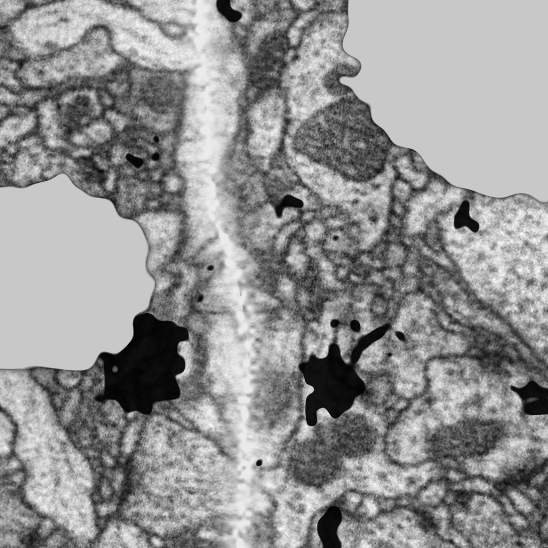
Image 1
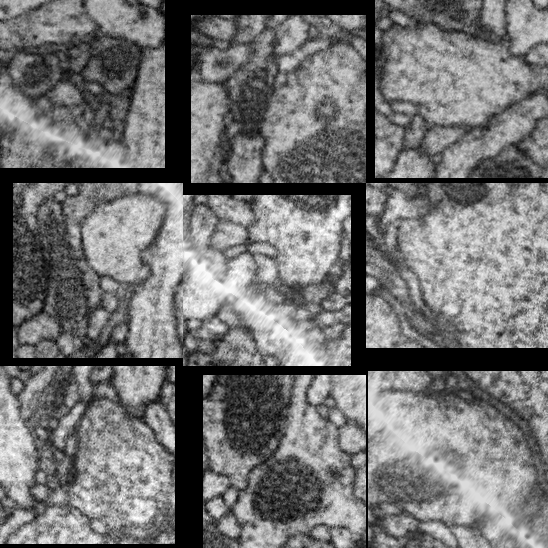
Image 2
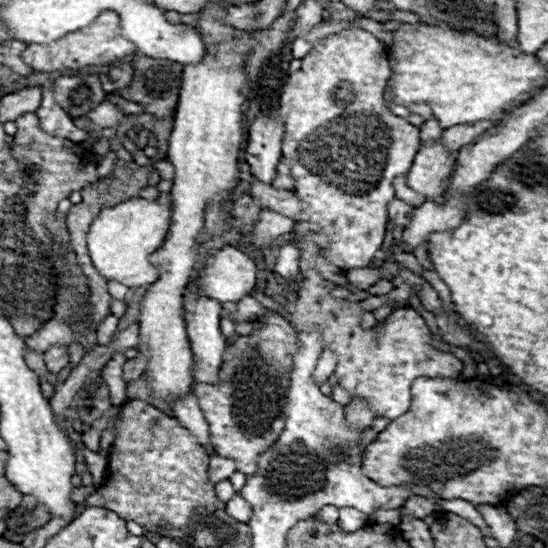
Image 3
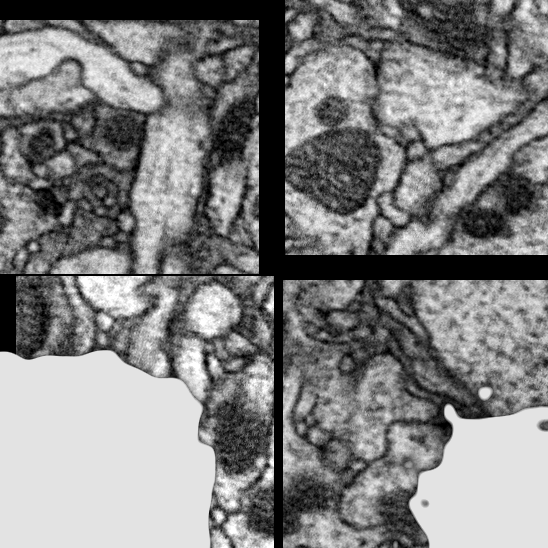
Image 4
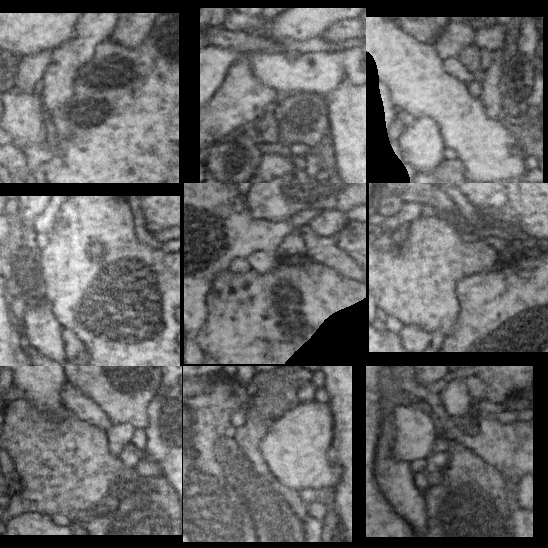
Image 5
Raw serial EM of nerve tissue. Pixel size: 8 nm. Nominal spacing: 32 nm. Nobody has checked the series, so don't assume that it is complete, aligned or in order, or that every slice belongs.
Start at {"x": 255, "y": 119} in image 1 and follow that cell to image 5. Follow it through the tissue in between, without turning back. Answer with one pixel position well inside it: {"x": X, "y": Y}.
{"x": 45, "y": 333}

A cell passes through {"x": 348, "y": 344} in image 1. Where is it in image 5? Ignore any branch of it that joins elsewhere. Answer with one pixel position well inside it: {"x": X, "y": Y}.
{"x": 528, "y": 495}

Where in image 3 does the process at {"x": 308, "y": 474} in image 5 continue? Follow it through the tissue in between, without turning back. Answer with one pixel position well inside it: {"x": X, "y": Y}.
{"x": 121, "y": 239}

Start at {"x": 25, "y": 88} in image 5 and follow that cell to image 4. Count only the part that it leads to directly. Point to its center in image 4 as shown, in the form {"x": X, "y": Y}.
{"x": 447, "y": 157}

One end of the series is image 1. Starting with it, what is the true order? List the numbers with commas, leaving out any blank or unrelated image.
1, 4, 3, 2, 5

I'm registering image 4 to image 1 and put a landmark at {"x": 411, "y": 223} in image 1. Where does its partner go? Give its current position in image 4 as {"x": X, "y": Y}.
{"x": 386, "y": 285}

